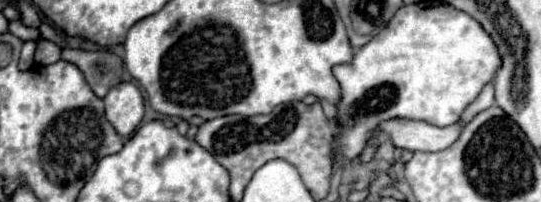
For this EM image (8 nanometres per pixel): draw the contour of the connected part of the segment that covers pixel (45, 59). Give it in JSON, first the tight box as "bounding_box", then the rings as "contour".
{"bounding_box":[34,38,61,66],"contour":[[[40,38],[37,40],[34,59],[35,63],[41,66],[55,63],[61,59],[61,48],[49,40]]]}

